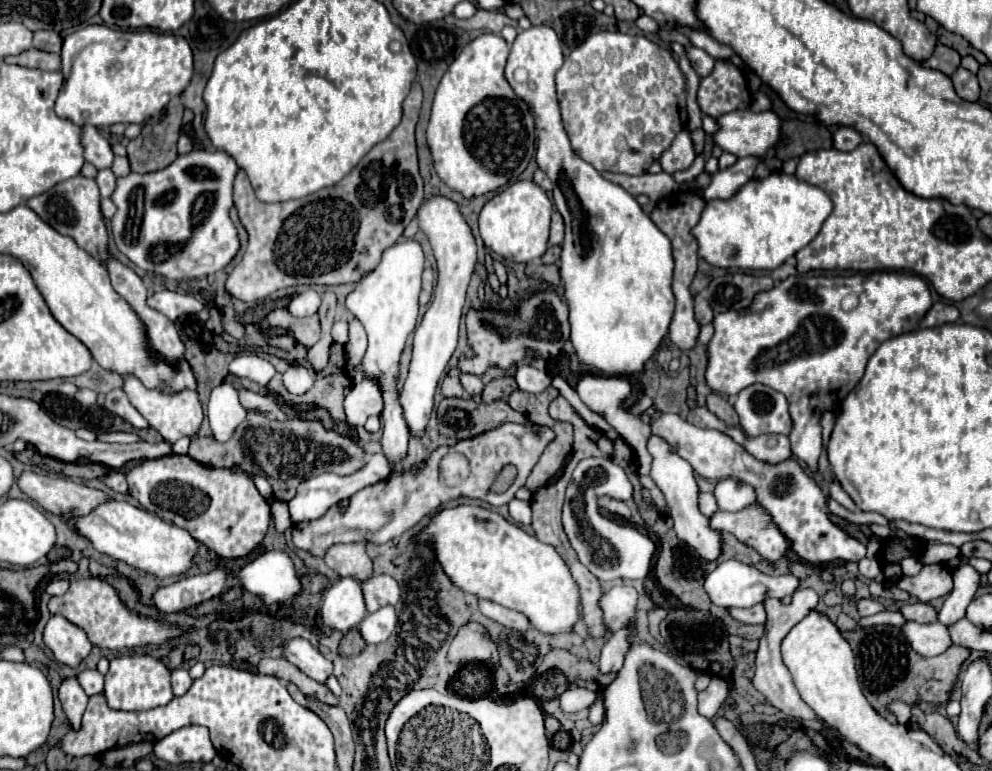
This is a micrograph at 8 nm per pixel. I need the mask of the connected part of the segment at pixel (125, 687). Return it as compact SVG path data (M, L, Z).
M120 656L110 662L110 670L106 674L104 696L108 706L114 710L148 710L156 706L166 706L174 694L170 686L170 670L154 656Z

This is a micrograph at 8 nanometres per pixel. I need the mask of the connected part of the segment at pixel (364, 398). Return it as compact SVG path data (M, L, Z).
M362 380L356 384L344 400L346 422L350 426L364 426L368 416L382 412L382 394L374 380Z

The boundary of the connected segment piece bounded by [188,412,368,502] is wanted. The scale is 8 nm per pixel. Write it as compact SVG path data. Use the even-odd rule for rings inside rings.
M248 412L248 418L238 426L228 442L220 444L212 438L196 436L190 444L188 454L198 462L210 462L216 468L238 464L248 474L262 474L274 486L274 498L282 502L294 498L298 482L324 472L348 476L352 472L358 472L368 458L368 454L356 440L342 436L336 430L326 430L320 420L294 418L278 422L252 412Z

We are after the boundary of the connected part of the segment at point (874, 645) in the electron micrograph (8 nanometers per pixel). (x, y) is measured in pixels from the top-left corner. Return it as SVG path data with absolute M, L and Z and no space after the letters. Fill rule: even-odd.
M886 624L870 626L870 628L856 626L856 630L844 632L842 636L848 640L848 644L856 654L856 670L864 696L880 712L880 716L884 716L892 724L896 722L896 716L888 712L888 704L896 700L906 704L918 704L918 702L946 704L952 684L958 678L960 664L968 658L968 648L956 644L952 644L946 652L934 658L926 658L914 652L914 648L910 646L910 642L906 640L900 628Z

